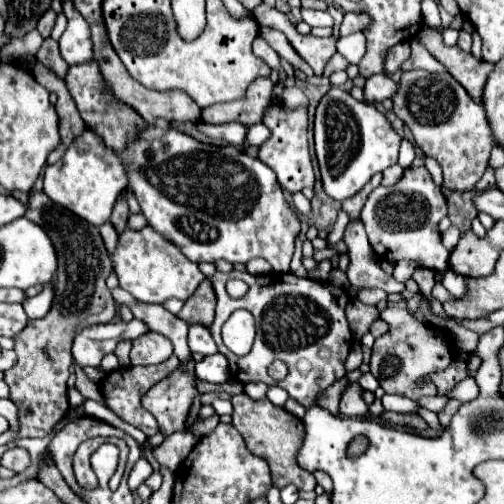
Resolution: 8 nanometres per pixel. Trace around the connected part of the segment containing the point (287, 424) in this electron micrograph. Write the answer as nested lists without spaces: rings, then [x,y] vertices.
[[[236,394],[236,396],[232,396],[232,406],[234,406],[232,424],[244,436],[248,450],[268,462],[270,472],[272,472],[272,484],[278,488],[294,484],[298,490],[314,490],[316,480],[314,480],[312,472],[300,468],[300,464],[296,462],[296,454],[298,454],[300,446],[304,444],[304,434],[306,434],[304,422],[300,418],[296,418],[294,414],[286,412],[284,408],[274,406],[266,398],[252,400],[246,394]]]

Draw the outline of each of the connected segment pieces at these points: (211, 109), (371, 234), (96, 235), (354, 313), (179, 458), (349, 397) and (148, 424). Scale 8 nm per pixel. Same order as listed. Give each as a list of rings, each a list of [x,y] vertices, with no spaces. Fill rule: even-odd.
[[[256,78],[242,100],[228,104],[214,104],[202,110],[202,120],[206,124],[226,124],[240,122],[244,126],[258,124],[262,120],[264,108],[272,100],[274,82],[270,78]]]
[[[422,166],[418,170],[406,170],[402,180],[394,186],[382,188],[378,186],[368,196],[362,208],[362,220],[366,226],[366,234],[372,250],[388,262],[412,260],[422,268],[430,268],[434,272],[442,272],[448,268],[448,250],[440,242],[440,220],[448,214],[446,198],[442,188],[434,184],[430,172]]]
[[[44,192],[30,194],[30,204],[24,216],[42,226],[56,248],[56,300],[52,302],[52,310],[46,318],[30,320],[28,326],[14,338],[18,362],[14,368],[4,372],[4,380],[10,386],[10,398],[20,408],[18,438],[44,438],[52,432],[52,426],[70,410],[66,380],[72,366],[70,348],[74,336],[86,326],[112,322],[116,314],[116,302],[106,288],[106,278],[112,272],[112,258],[96,226],[74,216],[66,208],[52,204]],[[102,312],[106,312],[106,320],[90,320],[92,316],[98,318]]]
[[[354,298],[346,306],[346,318],[350,322],[350,330],[352,330],[354,338],[360,340],[368,332],[368,328],[372,326],[372,322],[378,318],[378,314],[376,314],[374,306],[366,306]]]
[[[182,430],[182,432],[172,434],[170,438],[166,438],[160,446],[154,446],[152,454],[162,466],[176,470],[180,466],[180,462],[184,462],[184,458],[192,452],[196,442],[198,442],[198,438],[194,438],[190,434],[190,430]]]
[[[350,384],[340,400],[340,414],[344,416],[364,416],[368,412],[368,404],[360,396],[360,386]]]
[[[172,354],[168,360],[164,360],[162,364],[156,364],[156,366],[130,366],[130,368],[114,370],[112,374],[108,374],[108,376],[100,382],[102,396],[104,396],[106,404],[108,404],[122,420],[126,420],[128,424],[140,428],[146,436],[152,436],[152,434],[158,432],[158,424],[156,424],[154,416],[142,408],[140,398],[142,398],[156,382],[160,382],[162,378],[166,378],[168,374],[172,374],[172,370],[176,370],[176,366],[180,366],[180,360]]]

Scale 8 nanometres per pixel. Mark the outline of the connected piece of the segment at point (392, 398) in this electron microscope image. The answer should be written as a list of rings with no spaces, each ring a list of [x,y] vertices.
[[[385,394],[381,401],[386,411],[416,413],[419,408],[416,401],[398,395]]]

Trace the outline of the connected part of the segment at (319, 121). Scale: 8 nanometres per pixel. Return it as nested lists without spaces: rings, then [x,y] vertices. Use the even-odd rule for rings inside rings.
[[[332,86],[316,108],[314,140],[324,190],[328,196],[340,202],[358,192],[372,174],[384,172],[388,166],[396,164],[402,142],[386,116],[374,104],[354,100],[346,90],[338,86]]]

